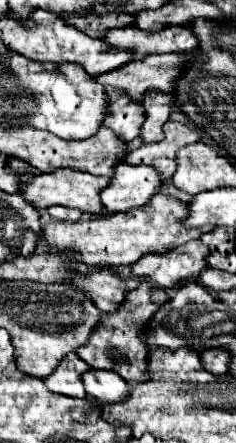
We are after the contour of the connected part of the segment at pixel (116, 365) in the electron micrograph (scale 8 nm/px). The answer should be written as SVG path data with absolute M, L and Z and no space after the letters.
M140 282L138 288L126 294L126 300L118 306L118 310L104 314L106 320L102 320L98 328L94 328L94 336L90 336L90 344L86 344L86 348L80 348L76 354L86 364L90 364L90 368L112 370L128 382L148 380L146 344L140 340L140 332L146 320L150 318L150 314L154 314L154 310L160 308L160 304L164 304L166 300L168 300L168 294L162 288L156 288L150 282Z

